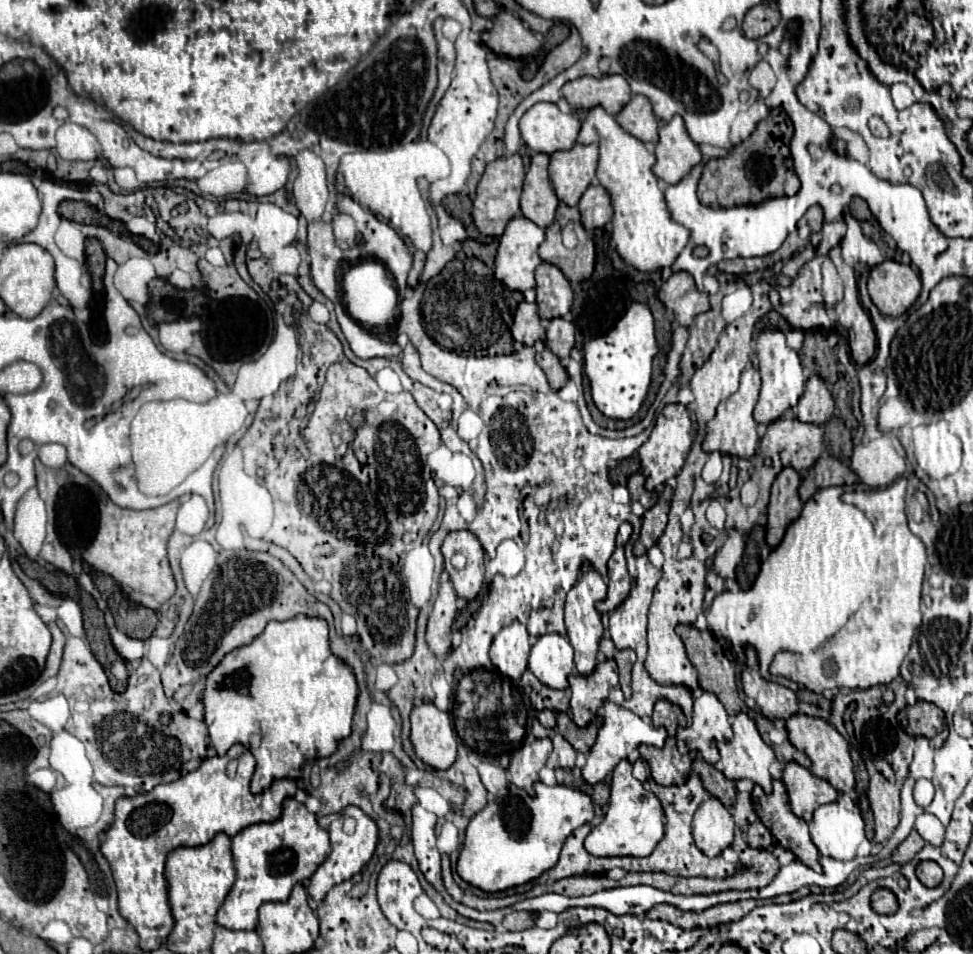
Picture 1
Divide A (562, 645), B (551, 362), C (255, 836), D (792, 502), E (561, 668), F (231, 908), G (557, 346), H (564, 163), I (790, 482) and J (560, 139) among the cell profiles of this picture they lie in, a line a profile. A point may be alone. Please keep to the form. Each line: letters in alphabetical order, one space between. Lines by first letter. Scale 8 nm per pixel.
A E
B
C F
D I
G
H
J

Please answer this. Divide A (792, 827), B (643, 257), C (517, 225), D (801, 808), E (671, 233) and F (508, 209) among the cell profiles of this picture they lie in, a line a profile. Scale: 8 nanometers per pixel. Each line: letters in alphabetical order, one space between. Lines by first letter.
A
B E
C
D
F

